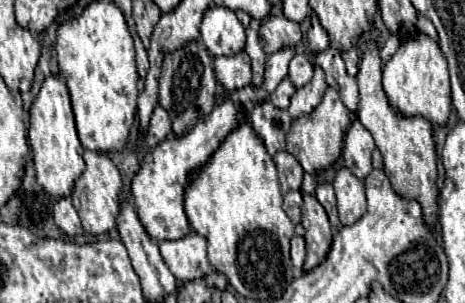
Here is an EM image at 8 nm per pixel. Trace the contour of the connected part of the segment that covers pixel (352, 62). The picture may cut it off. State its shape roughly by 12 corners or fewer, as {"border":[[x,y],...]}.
{"border":[[357,49],[343,51],[347,73],[355,77],[359,71]]}

